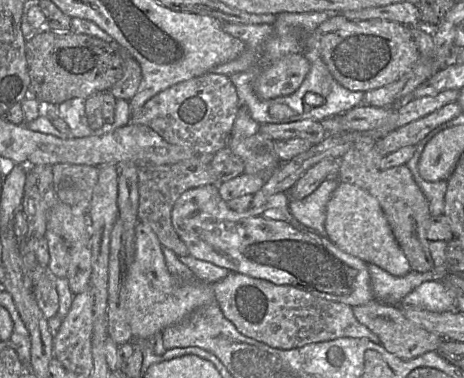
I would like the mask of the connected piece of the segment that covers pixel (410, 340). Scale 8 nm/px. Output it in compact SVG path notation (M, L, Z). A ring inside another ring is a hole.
M372 301L365 305L352 307L356 319L380 340L380 343L395 356L409 360L416 358L426 352L436 351L445 341L439 334L427 331L411 322L401 311L399 306L386 305L377 301Z

